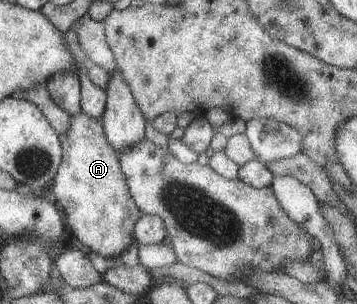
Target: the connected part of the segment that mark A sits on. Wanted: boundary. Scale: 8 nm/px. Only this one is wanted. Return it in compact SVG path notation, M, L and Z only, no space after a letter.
M63 71L55 74L47 81L48 87L57 104L60 104L72 116L72 126L66 133L60 133L60 139L64 146L64 159L60 164L60 170L56 174L50 186L56 203L66 214L66 220L74 236L91 251L106 257L121 254L127 246L131 246L136 236L137 221L144 215L139 208L135 197L130 191L128 180L122 168L118 150L109 142L104 121L89 116L82 109L82 80L75 71Z

